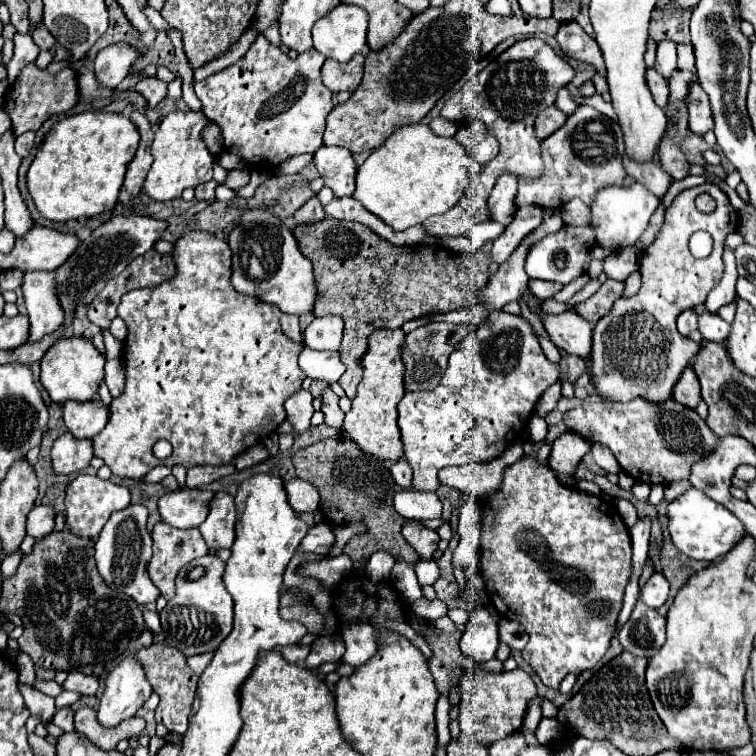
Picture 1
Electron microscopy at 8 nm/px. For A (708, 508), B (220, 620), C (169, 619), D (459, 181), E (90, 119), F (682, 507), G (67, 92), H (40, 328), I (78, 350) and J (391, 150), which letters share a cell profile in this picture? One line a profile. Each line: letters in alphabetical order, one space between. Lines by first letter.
A F
B C
D J
E
G
H
I

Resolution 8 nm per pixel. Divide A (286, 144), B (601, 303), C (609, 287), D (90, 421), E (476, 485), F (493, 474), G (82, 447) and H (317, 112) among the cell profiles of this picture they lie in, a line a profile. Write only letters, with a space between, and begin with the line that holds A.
A H
B C
D
E F
G

